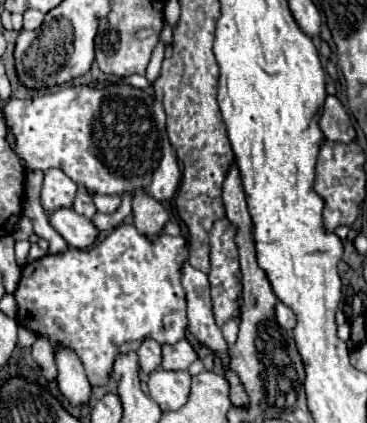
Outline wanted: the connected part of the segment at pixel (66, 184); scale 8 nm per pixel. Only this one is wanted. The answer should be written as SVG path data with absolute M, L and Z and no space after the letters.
M61 169L45 171L45 179L41 187L41 205L45 213L51 213L61 207L71 207L75 191L77 185Z

